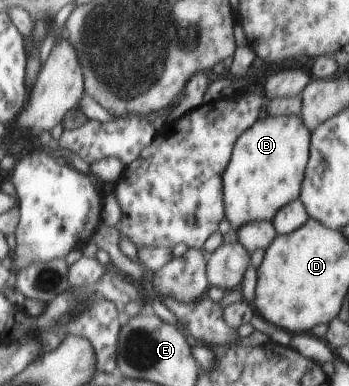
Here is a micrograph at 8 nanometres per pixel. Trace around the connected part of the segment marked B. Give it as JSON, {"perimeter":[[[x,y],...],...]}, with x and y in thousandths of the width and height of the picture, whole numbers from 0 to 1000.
{"perimeter":[[[762,298],[693,342],[693,365],[670,376],[659,438],[648,438],[648,567],[659,593],[716,573],[779,573],[837,518],[857,510],[885,404],[888,337],[854,298]]]}

